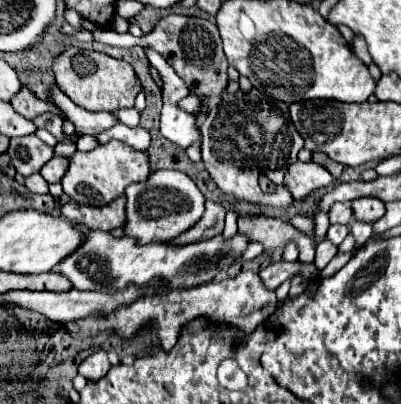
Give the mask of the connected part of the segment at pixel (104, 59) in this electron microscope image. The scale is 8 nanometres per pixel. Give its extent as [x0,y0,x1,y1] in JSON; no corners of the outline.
[54,47,140,113]

